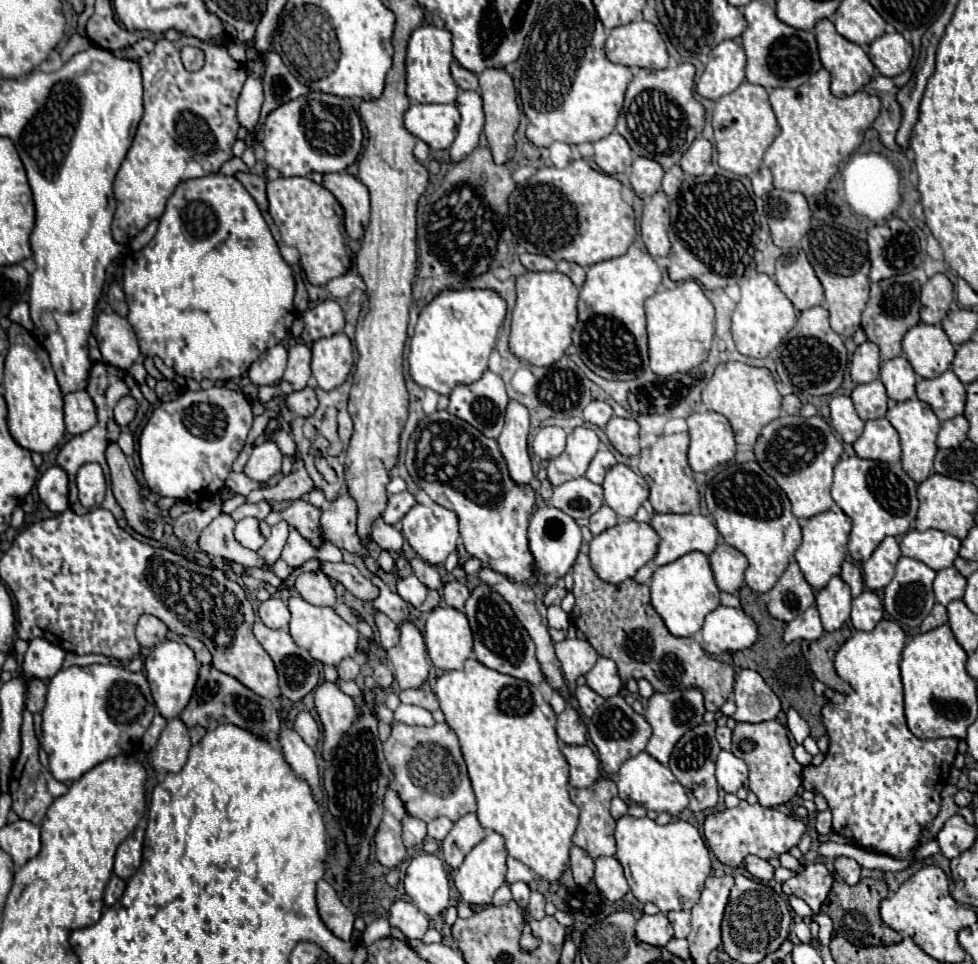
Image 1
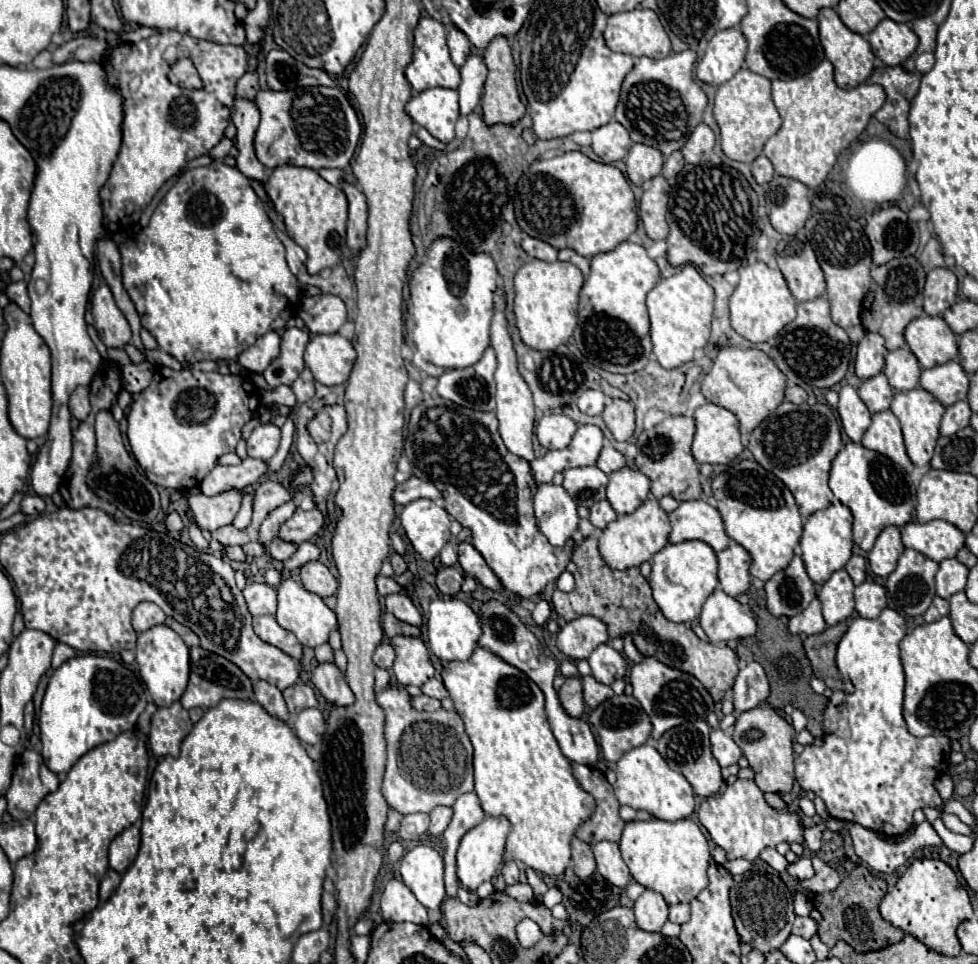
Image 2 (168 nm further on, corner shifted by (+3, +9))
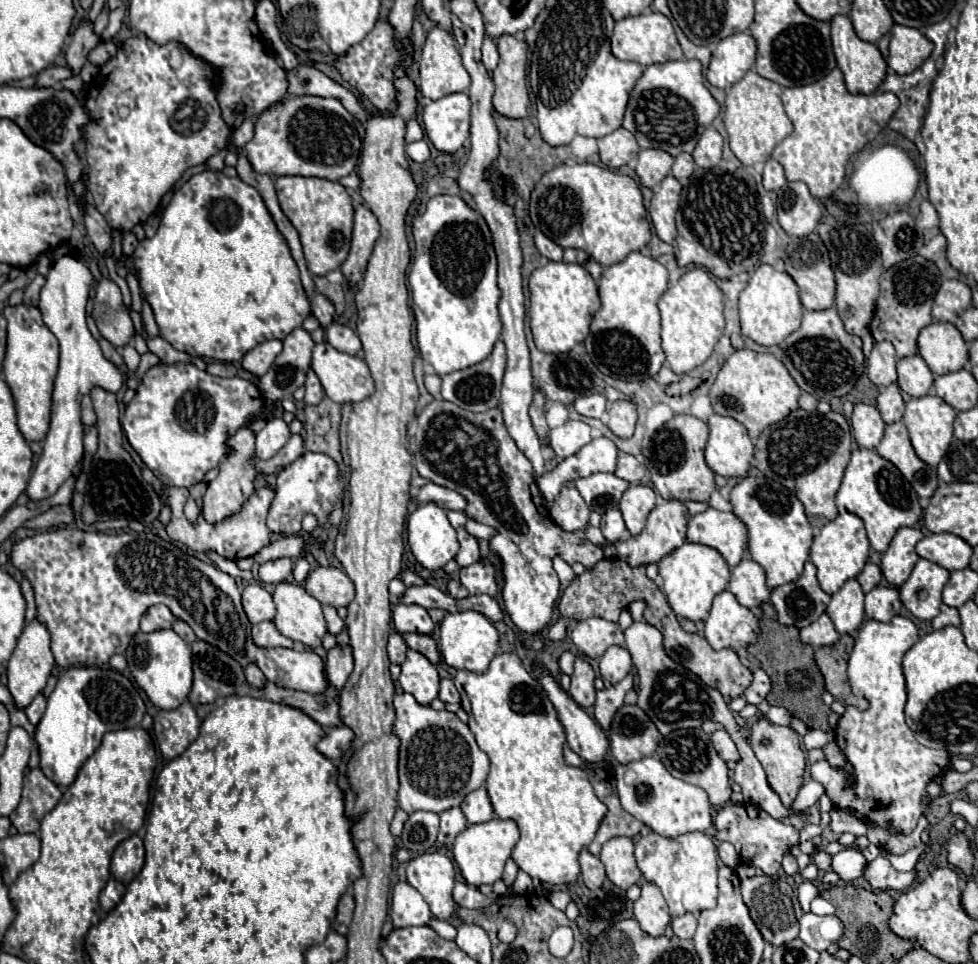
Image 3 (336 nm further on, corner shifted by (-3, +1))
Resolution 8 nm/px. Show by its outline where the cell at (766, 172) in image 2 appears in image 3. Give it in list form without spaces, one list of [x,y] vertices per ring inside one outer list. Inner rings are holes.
[[[769,158],[769,160],[765,162],[765,170],[763,170],[763,186],[765,186],[767,190],[779,190],[783,184],[787,184],[783,166],[781,166],[777,160]]]

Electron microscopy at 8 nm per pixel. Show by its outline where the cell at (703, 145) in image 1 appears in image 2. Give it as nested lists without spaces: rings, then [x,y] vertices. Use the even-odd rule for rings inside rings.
[[[699,124],[693,134],[689,136],[687,144],[683,146],[683,156],[689,164],[701,164],[709,160],[709,154],[713,152],[715,146],[715,134],[707,124]]]

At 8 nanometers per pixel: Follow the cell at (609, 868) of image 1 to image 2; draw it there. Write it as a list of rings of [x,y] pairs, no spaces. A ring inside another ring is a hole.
[[[597,842],[593,846],[593,854],[597,860],[597,872],[613,886],[617,888],[625,888],[631,880],[629,876],[629,868],[621,858],[619,852],[619,844],[617,842]]]

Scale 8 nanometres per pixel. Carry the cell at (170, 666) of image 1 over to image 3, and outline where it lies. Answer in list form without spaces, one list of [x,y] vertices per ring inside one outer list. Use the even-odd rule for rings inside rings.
[[[155,630],[155,632],[137,632],[125,652],[127,668],[133,674],[139,688],[147,694],[147,698],[153,702],[153,706],[161,710],[175,710],[183,700],[187,700],[191,692],[191,646],[183,642],[181,636],[177,636],[173,630]]]

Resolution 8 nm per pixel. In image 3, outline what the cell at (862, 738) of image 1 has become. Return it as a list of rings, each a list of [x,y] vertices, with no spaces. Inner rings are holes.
[[[895,616],[887,624],[867,620],[859,628],[849,656],[849,684],[855,692],[869,700],[869,710],[859,712],[857,708],[847,706],[839,726],[835,728],[837,746],[853,764],[855,778],[849,778],[843,770],[829,766],[825,760],[811,766],[813,780],[825,786],[825,792],[833,800],[835,808],[865,822],[887,826],[891,832],[911,832],[917,826],[917,820],[927,808],[921,802],[925,786],[942,774],[949,764],[949,754],[945,750],[933,750],[919,744],[903,718],[907,692],[901,660],[917,640],[917,626],[905,616]],[[859,804],[863,812],[855,812]]]

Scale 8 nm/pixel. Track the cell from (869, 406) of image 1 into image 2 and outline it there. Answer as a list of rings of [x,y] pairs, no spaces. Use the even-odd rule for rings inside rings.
[[[879,372],[873,378],[867,378],[861,386],[859,386],[859,396],[865,402],[865,406],[869,408],[869,412],[883,412],[889,408],[893,392],[891,386],[887,382],[887,376],[883,372]]]

